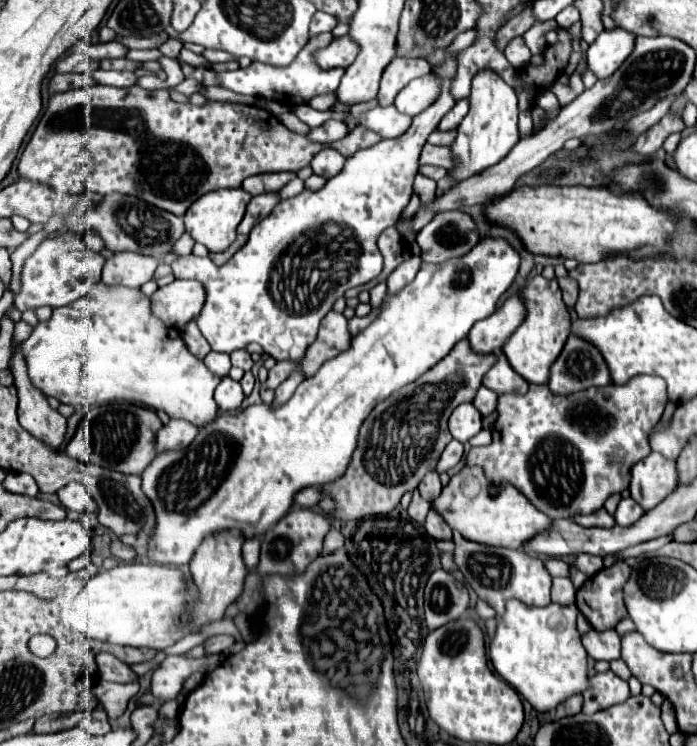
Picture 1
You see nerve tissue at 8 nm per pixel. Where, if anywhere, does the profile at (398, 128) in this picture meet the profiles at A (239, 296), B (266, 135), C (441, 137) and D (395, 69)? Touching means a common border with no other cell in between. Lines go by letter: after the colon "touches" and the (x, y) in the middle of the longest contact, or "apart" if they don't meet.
A: touches (401, 134)
B: touches (371, 130)
C: apart
D: touches (384, 105)

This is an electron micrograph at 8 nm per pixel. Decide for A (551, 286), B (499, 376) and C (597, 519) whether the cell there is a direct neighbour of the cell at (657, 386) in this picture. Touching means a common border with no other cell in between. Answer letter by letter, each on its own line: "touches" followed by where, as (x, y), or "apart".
A: touches (538, 383)
B: touches (515, 392)
C: touches (587, 513)

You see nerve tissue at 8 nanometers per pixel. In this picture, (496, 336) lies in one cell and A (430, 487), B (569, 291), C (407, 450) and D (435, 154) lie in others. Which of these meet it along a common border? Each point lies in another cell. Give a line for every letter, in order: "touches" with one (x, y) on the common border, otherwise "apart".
A: apart
B: apart
C: touches (475, 352)
D: apart

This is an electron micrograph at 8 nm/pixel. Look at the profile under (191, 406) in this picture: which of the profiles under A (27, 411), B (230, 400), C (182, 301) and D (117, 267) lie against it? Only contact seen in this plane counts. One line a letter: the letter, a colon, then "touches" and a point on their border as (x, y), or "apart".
A: touches (30, 377)
B: touches (214, 397)
C: touches (160, 319)
D: touches (119, 285)

